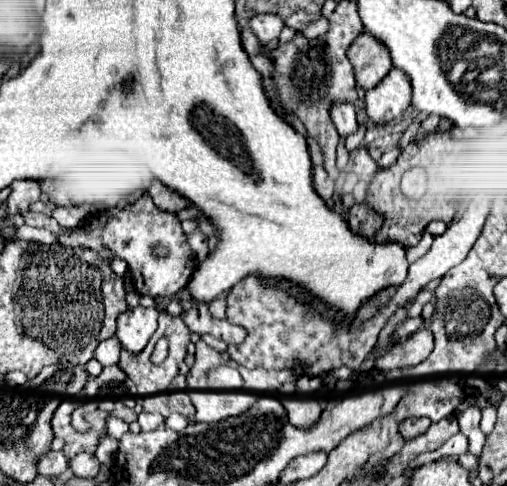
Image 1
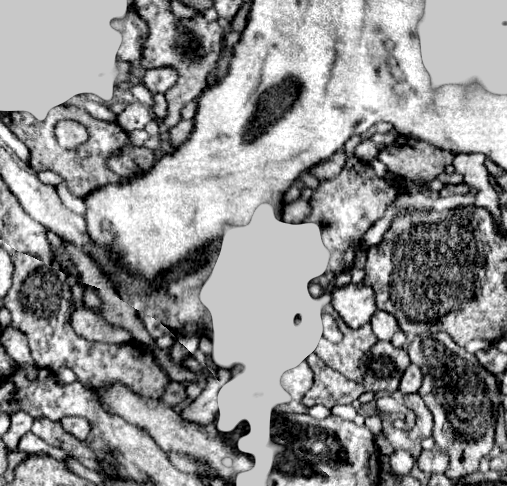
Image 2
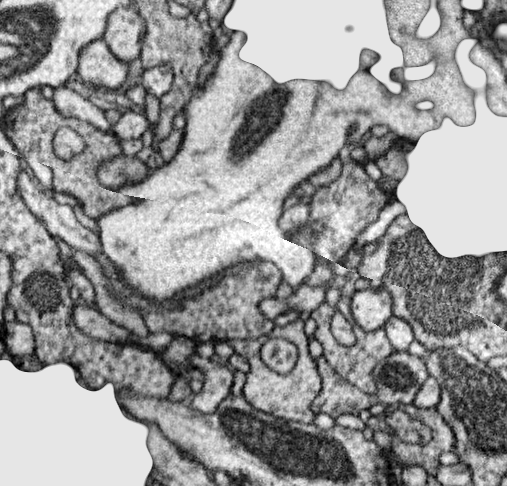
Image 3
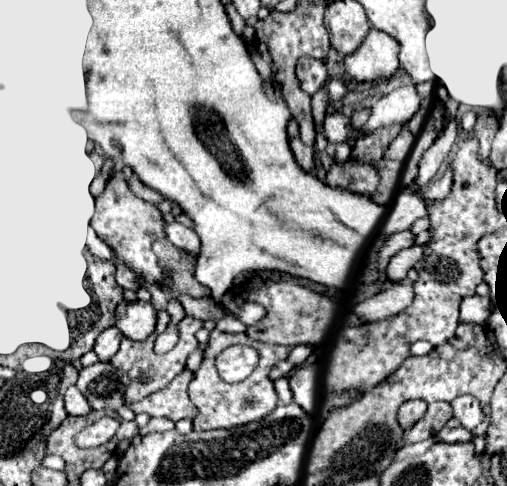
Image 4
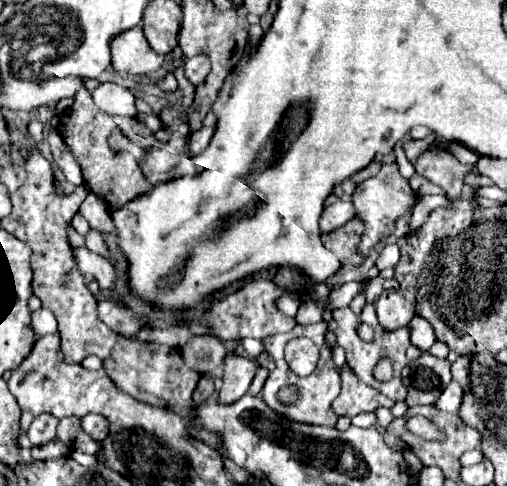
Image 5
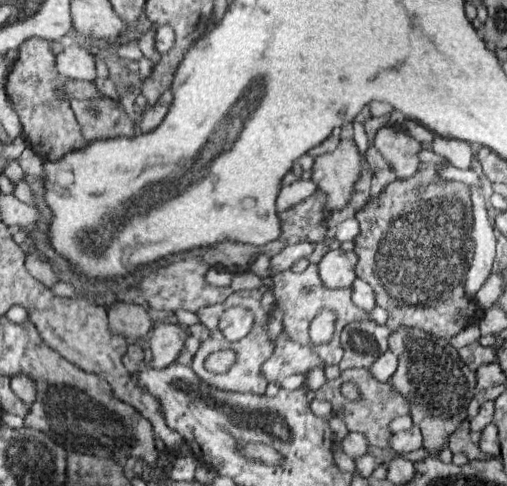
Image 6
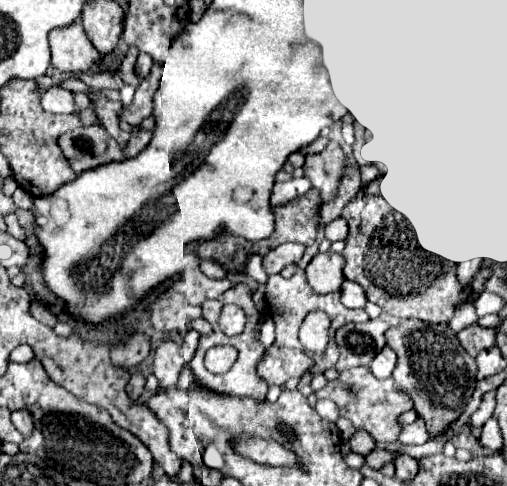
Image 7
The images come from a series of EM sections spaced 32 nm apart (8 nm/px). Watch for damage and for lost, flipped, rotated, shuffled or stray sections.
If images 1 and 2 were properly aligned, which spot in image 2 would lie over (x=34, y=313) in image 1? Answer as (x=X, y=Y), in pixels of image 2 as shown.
(x=463, y=279)

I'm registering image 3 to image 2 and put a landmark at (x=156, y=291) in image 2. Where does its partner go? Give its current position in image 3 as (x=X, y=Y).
(x=170, y=303)

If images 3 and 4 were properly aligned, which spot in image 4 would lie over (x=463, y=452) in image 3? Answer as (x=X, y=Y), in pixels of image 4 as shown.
(x=41, y=458)

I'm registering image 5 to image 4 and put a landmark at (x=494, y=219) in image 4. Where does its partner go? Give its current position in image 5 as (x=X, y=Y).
(x=13, y=221)

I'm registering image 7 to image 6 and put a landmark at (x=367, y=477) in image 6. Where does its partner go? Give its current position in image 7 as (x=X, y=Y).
(x=375, y=473)

